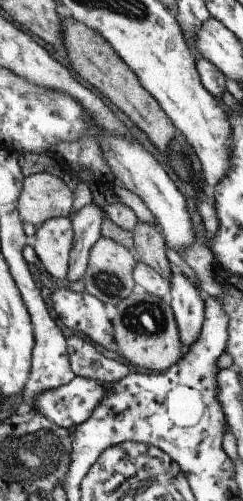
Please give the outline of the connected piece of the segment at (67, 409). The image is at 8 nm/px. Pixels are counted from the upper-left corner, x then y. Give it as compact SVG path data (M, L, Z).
M75 376L69 383L38 393L33 408L59 427L73 427L91 417L111 384Z

